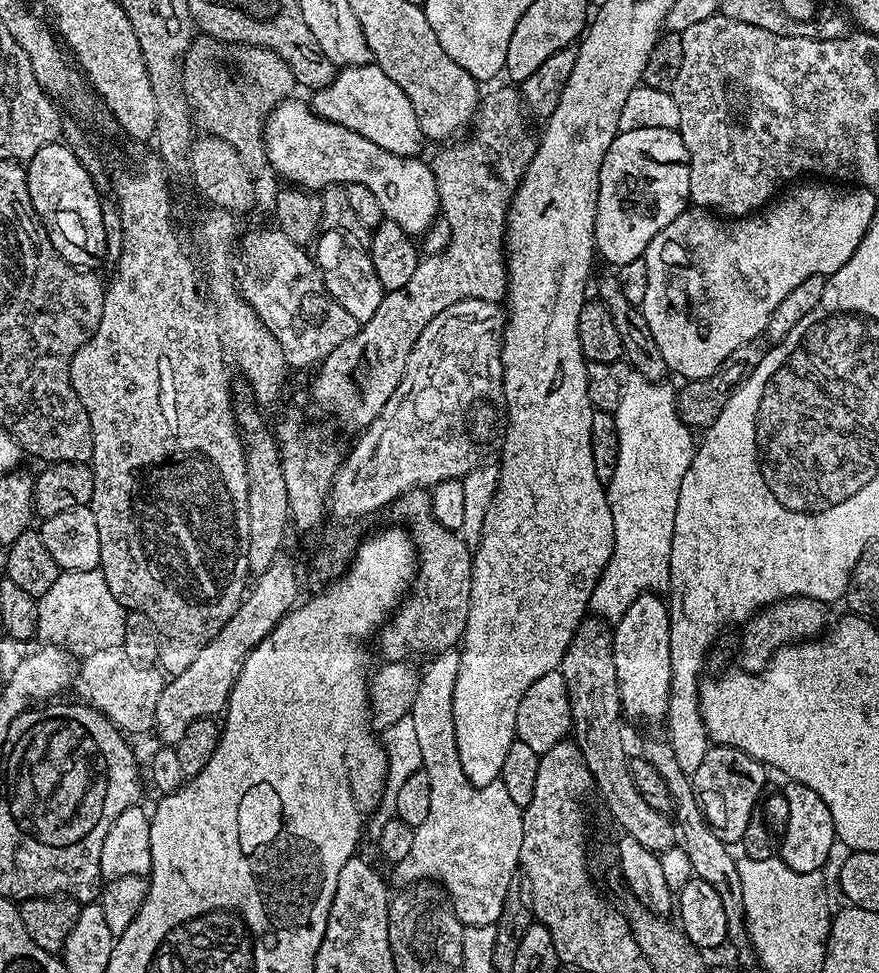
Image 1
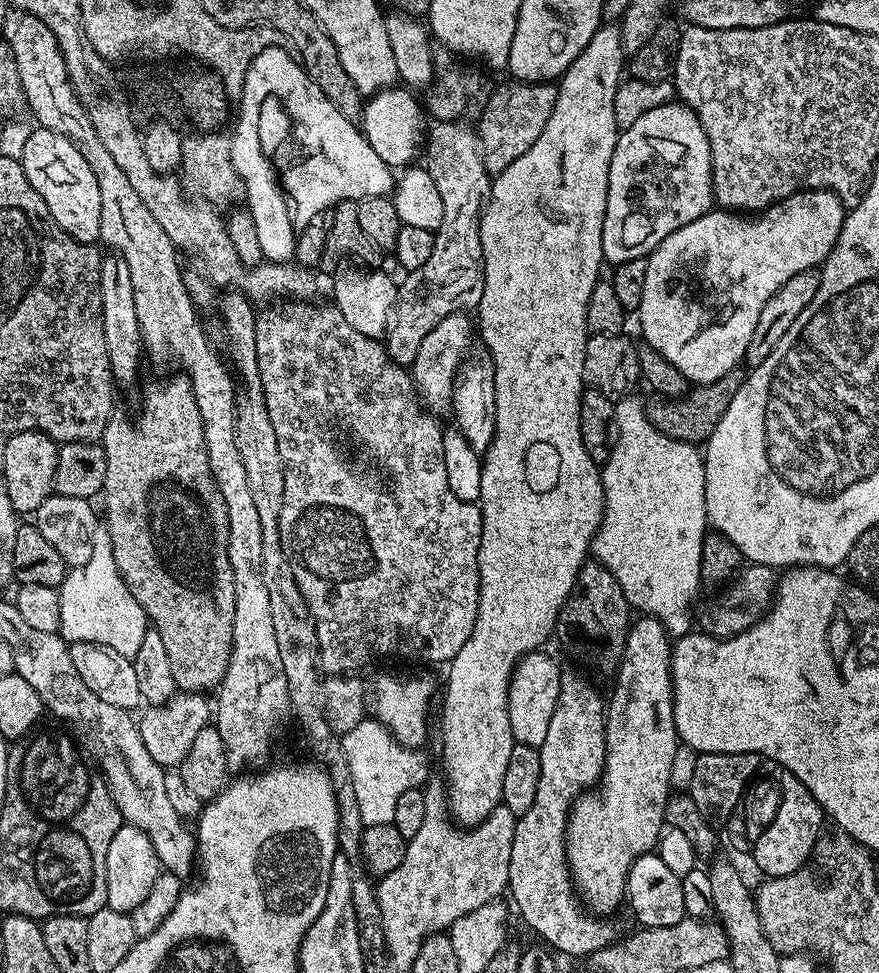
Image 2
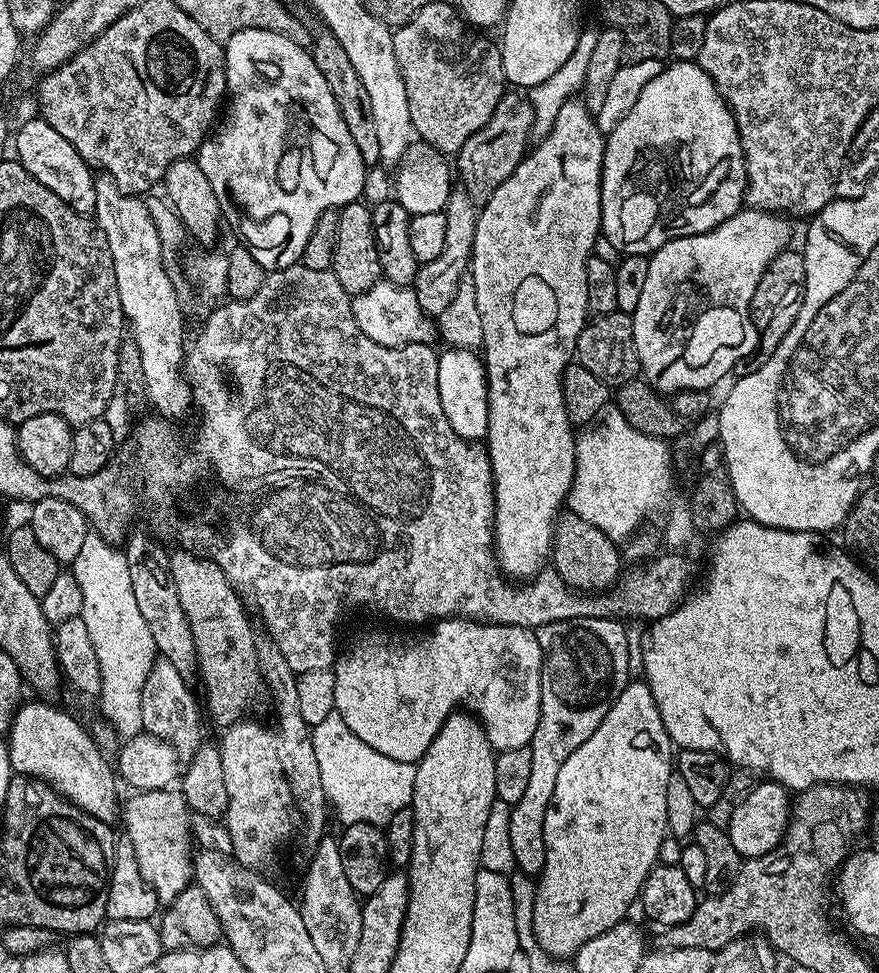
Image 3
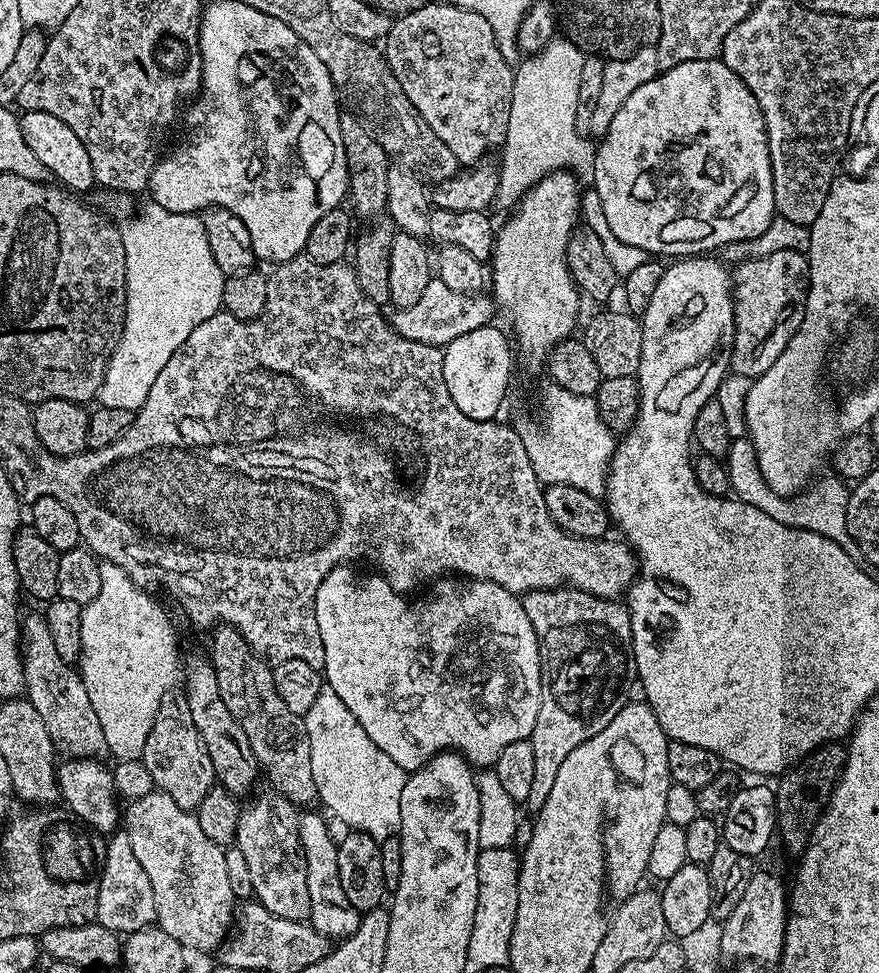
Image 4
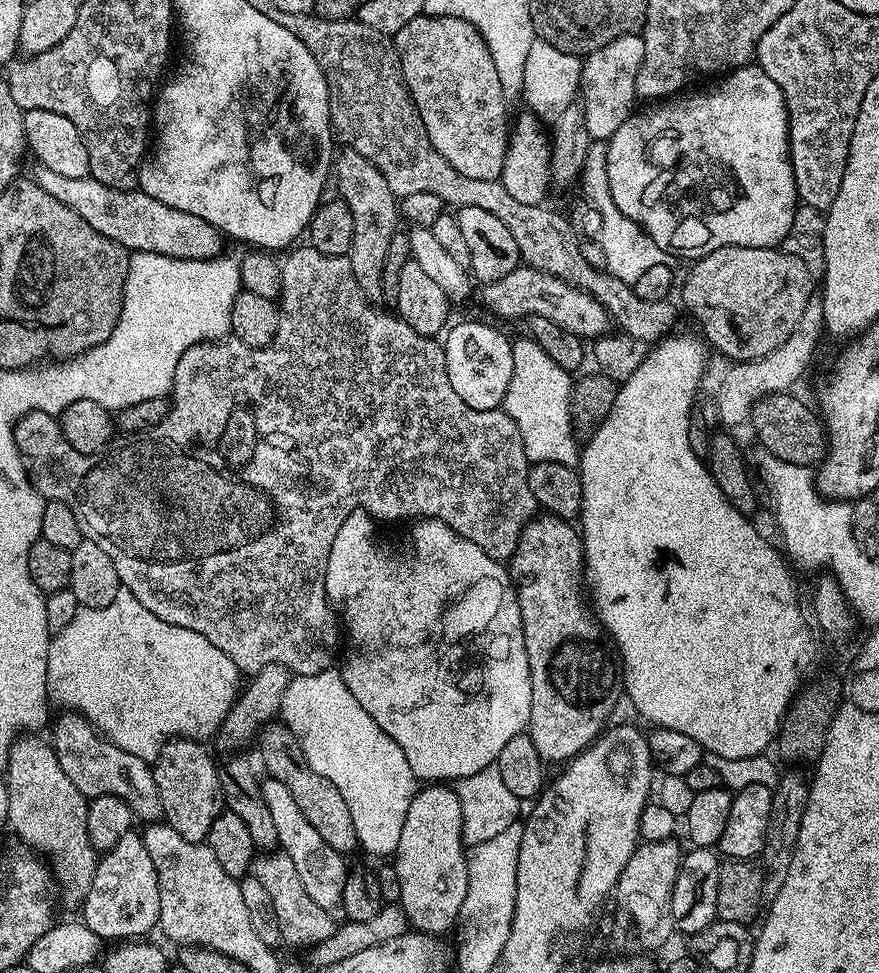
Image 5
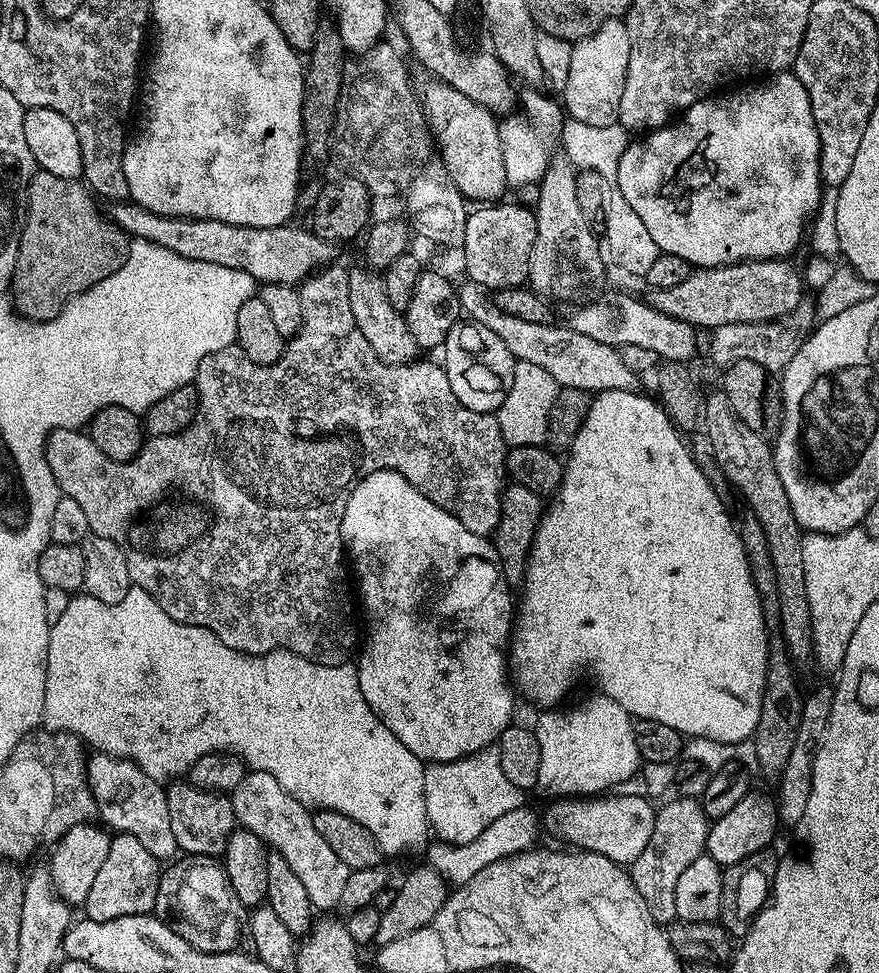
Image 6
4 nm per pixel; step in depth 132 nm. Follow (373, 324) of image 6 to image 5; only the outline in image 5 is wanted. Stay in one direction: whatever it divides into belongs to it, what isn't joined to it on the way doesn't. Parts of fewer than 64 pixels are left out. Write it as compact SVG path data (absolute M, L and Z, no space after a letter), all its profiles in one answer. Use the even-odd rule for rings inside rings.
M341 147L334 156L334 184L339 199L350 206L350 214L354 218L354 242L348 251L350 270L354 270L354 278L369 300L381 299L384 286L384 267L386 266L386 246L390 246L390 238L398 230L396 223L401 223L398 197L390 190L386 178L382 178L382 170L370 162L370 158L362 158L358 150Z

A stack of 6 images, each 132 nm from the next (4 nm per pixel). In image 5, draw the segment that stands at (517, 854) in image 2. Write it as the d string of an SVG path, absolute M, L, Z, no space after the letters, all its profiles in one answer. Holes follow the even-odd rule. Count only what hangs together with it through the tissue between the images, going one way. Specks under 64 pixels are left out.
M540 514L529 520L524 525L522 534L516 543L516 549L512 551L506 567L512 577L512 589L515 590L518 598L518 610L522 614L522 638L526 642L526 658L530 662L530 722L528 723L526 734L534 742L534 747L538 750L540 757L549 765L560 762L562 764L577 756L579 752L584 751L597 736L605 731L606 725L612 720L612 711L622 698L624 686L620 653L617 652L616 645L610 642L599 619L593 615L589 605L586 603L586 588L582 583L584 544L579 531L569 521L561 520L559 516L551 514Z

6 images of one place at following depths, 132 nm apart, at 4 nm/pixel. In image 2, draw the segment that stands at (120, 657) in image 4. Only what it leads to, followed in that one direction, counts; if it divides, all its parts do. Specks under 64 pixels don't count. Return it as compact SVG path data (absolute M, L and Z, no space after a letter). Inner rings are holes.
M97 526L94 530L94 554L86 566L71 569L60 583L60 630L68 641L94 642L118 650L118 654L135 658L142 638L150 630L148 615L142 610L138 598L130 594L118 566L114 562L114 550L107 527Z

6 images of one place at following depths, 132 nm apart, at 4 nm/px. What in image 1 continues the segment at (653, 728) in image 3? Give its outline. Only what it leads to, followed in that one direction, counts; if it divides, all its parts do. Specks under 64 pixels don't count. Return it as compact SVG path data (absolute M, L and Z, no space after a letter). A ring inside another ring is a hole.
M643 592L638 598L634 598L634 602L630 602L630 610L626 610L626 614L622 614L622 618L615 621L612 641L614 666L618 670L621 713L629 721L663 721L668 715L672 681L670 622L665 597L655 592Z

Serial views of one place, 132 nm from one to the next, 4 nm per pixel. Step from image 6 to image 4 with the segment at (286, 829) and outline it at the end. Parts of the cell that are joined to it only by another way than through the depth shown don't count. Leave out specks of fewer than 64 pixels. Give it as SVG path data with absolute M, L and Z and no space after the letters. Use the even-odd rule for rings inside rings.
M304 810L300 814L300 841L306 858L306 886L310 890L308 920L314 930L333 942L339 942L358 930L362 913L350 906L350 898L346 898L342 890L342 878L338 878L337 837L332 837L327 822L312 811L316 810Z

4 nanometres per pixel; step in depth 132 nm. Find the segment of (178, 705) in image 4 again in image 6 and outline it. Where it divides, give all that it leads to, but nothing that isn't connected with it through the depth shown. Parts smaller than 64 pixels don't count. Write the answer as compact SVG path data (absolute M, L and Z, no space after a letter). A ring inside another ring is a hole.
M187 782L169 783L166 791L170 806L170 826L174 826L177 849L181 853L189 852L196 856L192 858L223 857L229 838L238 828L231 799L219 792L196 788Z

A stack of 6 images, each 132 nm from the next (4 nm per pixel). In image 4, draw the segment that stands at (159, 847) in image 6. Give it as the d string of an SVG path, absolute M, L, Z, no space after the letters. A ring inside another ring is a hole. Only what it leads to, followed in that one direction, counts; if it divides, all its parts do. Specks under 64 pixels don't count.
M43 615L23 617L20 643L24 661L24 692L34 710L38 710L52 743L68 758L103 757L108 752L108 743L106 734L102 734L102 722L98 722L98 714L94 714L94 705L90 702L90 694L86 694L79 671L73 665L62 662L58 650L54 650L54 637Z

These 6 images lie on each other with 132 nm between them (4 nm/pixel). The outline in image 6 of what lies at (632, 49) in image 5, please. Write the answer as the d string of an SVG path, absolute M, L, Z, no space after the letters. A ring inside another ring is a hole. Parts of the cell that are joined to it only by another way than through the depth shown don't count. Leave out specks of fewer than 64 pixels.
M623 19L602 22L594 34L575 41L570 54L570 74L562 82L565 113L590 126L610 126L620 119L622 86L626 82L626 66L630 66L630 30Z

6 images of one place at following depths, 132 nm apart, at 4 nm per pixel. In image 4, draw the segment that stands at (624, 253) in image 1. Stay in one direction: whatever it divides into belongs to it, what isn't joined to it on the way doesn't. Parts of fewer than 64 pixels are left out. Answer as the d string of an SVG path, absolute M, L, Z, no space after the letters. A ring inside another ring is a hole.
M720 58L682 62L673 68L663 69L659 76L646 82L646 86L638 86L638 90L634 90L634 94L626 98L622 110L614 114L614 122L610 122L608 133L596 144L593 185L598 198L602 198L602 210L606 214L610 230L614 230L614 238L628 246L638 246L638 250L656 258L687 258L712 254L715 253L715 248L720 248L723 244L740 244L743 240L756 240L771 226L772 216L777 215L768 135L760 107L756 104L754 94L750 94L746 82L742 82L742 78L738 78L738 74L734 74L734 70L730 70L730 66L726 66Z

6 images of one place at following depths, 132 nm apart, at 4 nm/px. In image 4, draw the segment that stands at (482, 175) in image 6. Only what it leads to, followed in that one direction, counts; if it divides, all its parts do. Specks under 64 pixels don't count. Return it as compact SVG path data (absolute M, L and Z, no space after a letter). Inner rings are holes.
M429 2L418 10L405 12L393 19L388 36L382 40L382 51L394 78L398 78L398 86L402 86L406 98L410 98L410 102L416 107L418 114L426 122L426 126L430 126L430 130L434 130L434 134L438 134L438 138L446 142L447 148L453 152L454 158L458 158L461 166L479 164L487 157L484 156L487 152L495 153L503 145L506 138L506 126L510 126L510 98L514 94L514 68L505 58L502 58L498 43L495 42L494 31L480 14L476 14L473 10L463 9L462 6L448 5L445 2L439 2L439 4Z

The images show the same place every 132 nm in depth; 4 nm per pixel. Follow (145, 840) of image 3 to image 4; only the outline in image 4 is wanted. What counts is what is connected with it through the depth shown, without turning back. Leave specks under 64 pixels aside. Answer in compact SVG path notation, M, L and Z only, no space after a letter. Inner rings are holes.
M159 790L131 801L124 810L124 824L153 887L157 927L189 951L215 951L227 939L228 923L236 914L225 849L203 833L195 813L182 810L174 798Z

